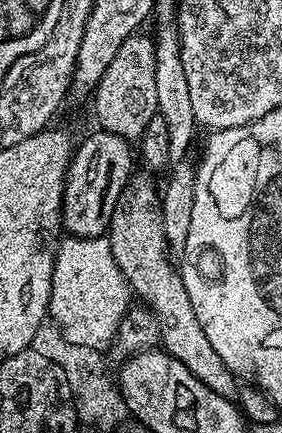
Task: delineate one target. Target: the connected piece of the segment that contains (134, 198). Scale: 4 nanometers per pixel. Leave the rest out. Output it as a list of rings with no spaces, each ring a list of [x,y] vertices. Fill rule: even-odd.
[[[135,173],[127,180],[127,188],[113,209],[109,238],[113,261],[117,261],[132,292],[144,299],[140,300],[159,321],[159,343],[162,350],[177,357],[177,361],[181,361],[181,365],[185,365],[185,369],[189,369],[189,373],[193,373],[201,385],[209,385],[209,389],[221,397],[238,400],[240,384],[237,377],[229,365],[217,357],[217,349],[209,345],[209,337],[205,337],[205,329],[201,329],[201,321],[197,321],[197,313],[193,313],[193,301],[189,301],[180,268],[171,264],[172,256],[163,228],[161,191],[159,187],[155,188],[149,176]]]

